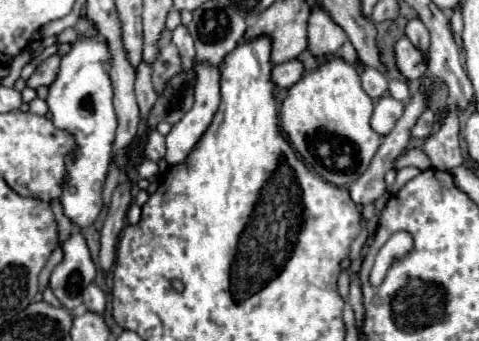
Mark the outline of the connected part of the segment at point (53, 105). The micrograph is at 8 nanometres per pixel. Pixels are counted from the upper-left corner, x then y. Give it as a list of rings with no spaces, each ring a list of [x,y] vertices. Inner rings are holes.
[[[81,38],[73,42],[69,54],[61,58],[61,68],[55,82],[49,86],[47,106],[53,116],[53,124],[71,132],[77,140],[77,160],[73,164],[73,152],[67,156],[67,186],[61,196],[65,214],[77,226],[89,226],[95,222],[103,202],[101,192],[95,192],[93,186],[103,182],[111,162],[111,144],[115,138],[115,110],[113,110],[113,84],[109,78],[111,50],[105,38]],[[69,188],[75,188],[71,194]]]

